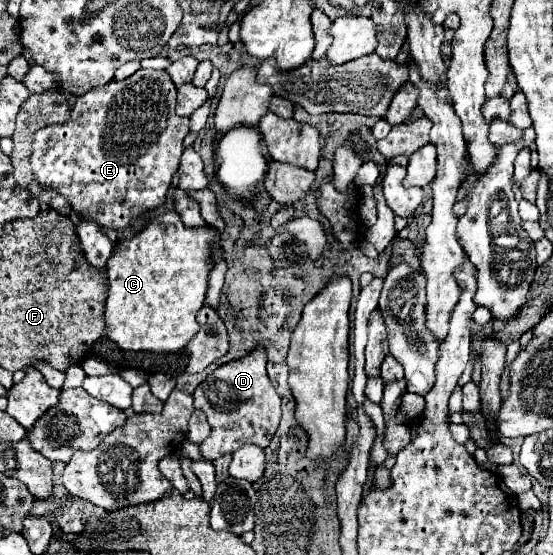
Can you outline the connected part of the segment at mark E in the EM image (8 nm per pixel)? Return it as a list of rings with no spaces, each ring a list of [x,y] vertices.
[[[138,69],[132,77],[124,79],[124,81],[110,81],[108,85],[102,85],[102,87],[96,87],[96,89],[90,89],[88,93],[80,95],[70,111],[70,119],[66,123],[60,123],[60,125],[48,125],[48,127],[42,127],[34,133],[34,141],[32,141],[32,153],[30,153],[30,167],[32,167],[32,173],[36,177],[36,181],[44,187],[44,189],[52,189],[56,193],[60,193],[62,197],[66,197],[72,205],[72,209],[82,217],[82,219],[90,219],[94,221],[96,225],[100,227],[106,227],[106,229],[126,229],[130,223],[134,223],[136,219],[140,219],[140,215],[144,215],[146,211],[156,211],[158,207],[164,205],[166,201],[166,193],[170,189],[170,183],[172,183],[172,177],[174,173],[178,171],[178,163],[180,163],[180,157],[182,157],[182,151],[184,151],[184,137],[188,135],[188,119],[186,117],[178,117],[176,111],[176,87],[170,79],[170,75],[166,71],[154,71],[154,69]]]

